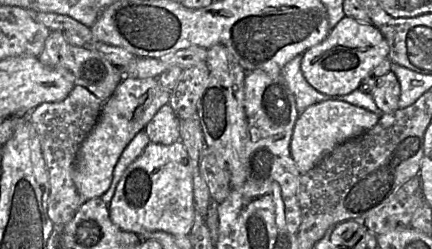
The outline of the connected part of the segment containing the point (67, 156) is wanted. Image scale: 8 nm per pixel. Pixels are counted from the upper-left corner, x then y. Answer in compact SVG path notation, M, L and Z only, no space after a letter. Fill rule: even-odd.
M51 31L38 58L46 67L67 69L74 76L74 87L63 101L43 103L28 116L38 134L49 174L48 216L55 225L65 226L84 204L73 180L79 147L94 128L103 107L125 76L121 68L113 65L100 52L93 48L71 45L60 31Z

